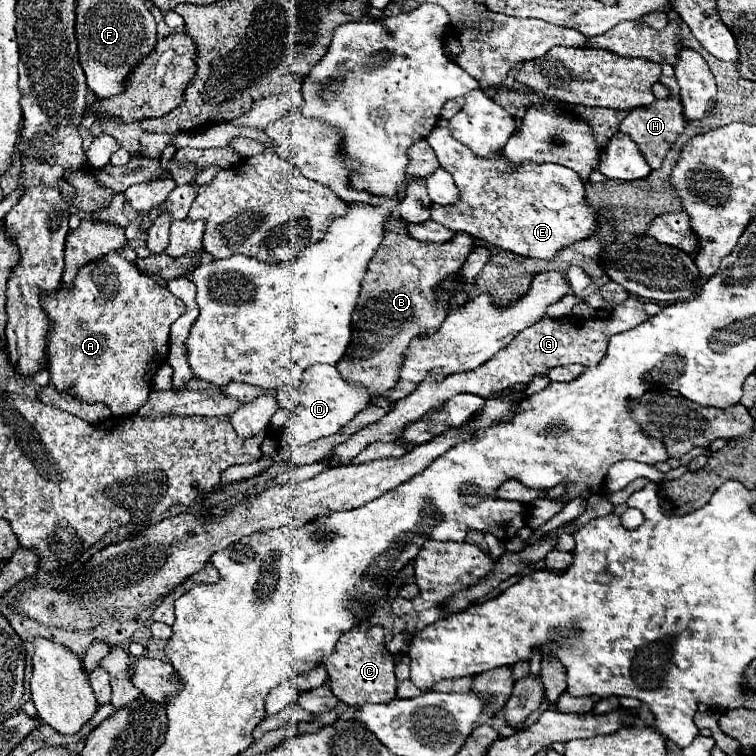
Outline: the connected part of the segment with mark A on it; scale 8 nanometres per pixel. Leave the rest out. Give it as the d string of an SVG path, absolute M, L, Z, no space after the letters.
M111 252L95 260L75 278L75 288L61 288L43 298L43 306L53 318L49 334L49 374L59 392L65 392L81 402L101 402L109 406L113 416L129 416L143 406L151 394L151 378L159 364L165 364L169 350L169 328L185 314L185 304L175 298L165 286L159 286L149 276L145 278L131 262L123 260L119 252Z

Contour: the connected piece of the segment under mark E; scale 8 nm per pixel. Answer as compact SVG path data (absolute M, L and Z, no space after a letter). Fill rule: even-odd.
M443 118L425 140L459 188L459 202L431 208L435 222L453 232L467 232L475 240L479 238L503 250L547 262L551 262L561 248L593 236L597 216L585 202L585 184L571 168L535 162L521 162L509 168L501 152L491 154L491 158L479 158L451 136L451 128Z

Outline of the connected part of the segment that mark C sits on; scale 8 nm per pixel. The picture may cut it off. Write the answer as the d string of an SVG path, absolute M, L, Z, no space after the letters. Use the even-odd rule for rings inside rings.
M357 626L343 634L335 646L335 652L323 658L323 666L329 672L331 692L337 700L347 706L361 706L367 702L391 702L395 698L397 680L395 680L395 664L393 656L387 652L383 644L383 628L371 626L367 630L359 630Z

